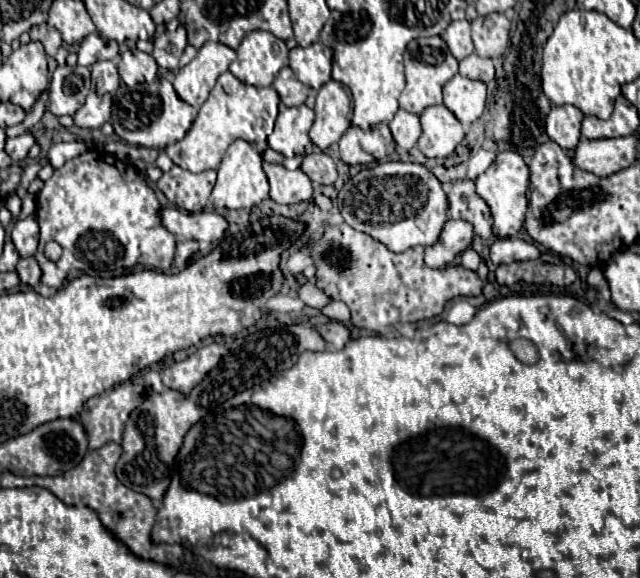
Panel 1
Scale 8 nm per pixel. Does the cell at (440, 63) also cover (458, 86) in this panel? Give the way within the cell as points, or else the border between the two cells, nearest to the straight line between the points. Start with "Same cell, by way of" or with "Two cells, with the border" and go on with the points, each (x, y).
Two cells, with the border (443, 104), (442, 89), (444, 88), (444, 85), (448, 81), (450, 81), (450, 79), (452, 79), (454, 75), (459, 74)

